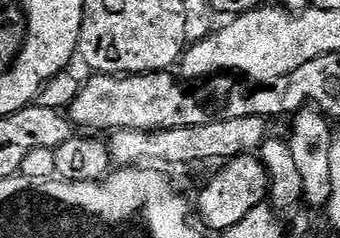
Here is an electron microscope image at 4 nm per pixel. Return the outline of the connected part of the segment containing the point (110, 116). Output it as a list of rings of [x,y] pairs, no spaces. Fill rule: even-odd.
[[[175,73],[97,74],[81,85],[78,96],[66,111],[73,127],[89,126],[92,132],[114,130],[173,130],[201,126],[213,121],[211,114],[198,99],[184,91],[185,83]]]

